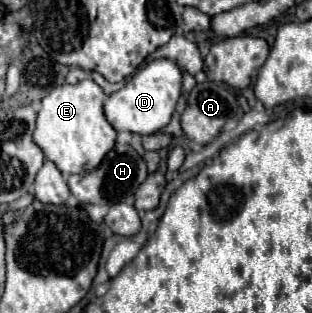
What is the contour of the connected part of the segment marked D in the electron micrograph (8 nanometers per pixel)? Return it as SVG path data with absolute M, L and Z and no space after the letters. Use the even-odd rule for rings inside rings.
M155 59L143 65L123 89L109 95L105 101L105 117L113 125L115 131L131 131L139 135L151 135L161 131L169 121L181 97L181 81L183 69L177 61L171 59Z

